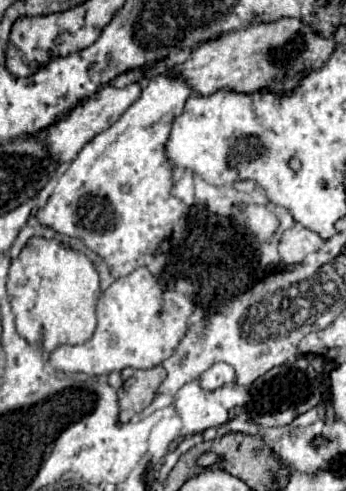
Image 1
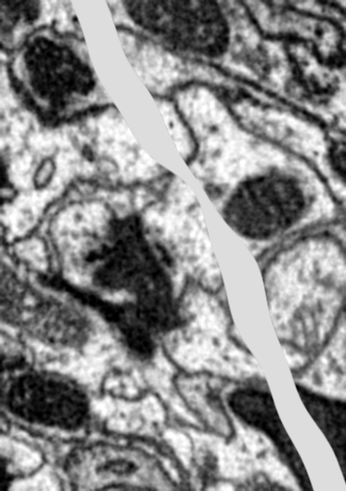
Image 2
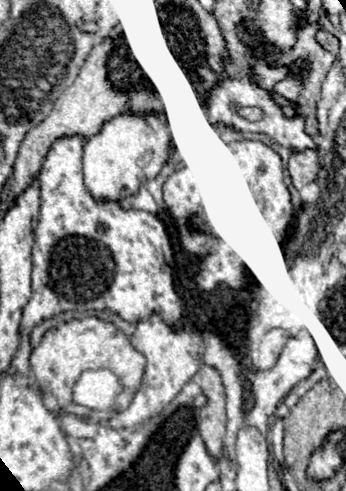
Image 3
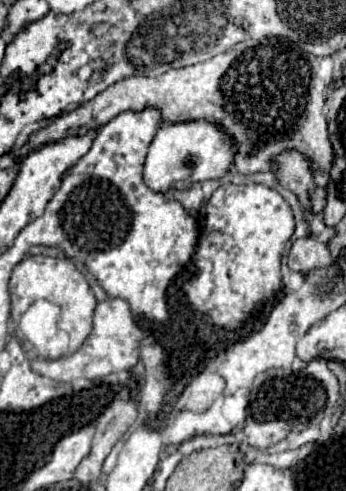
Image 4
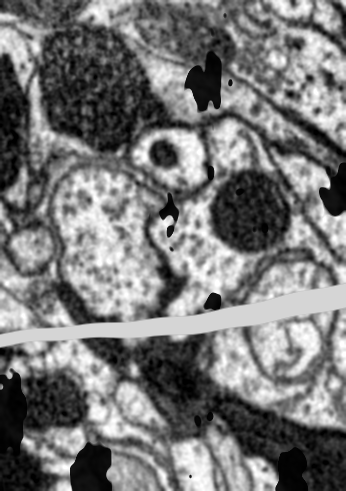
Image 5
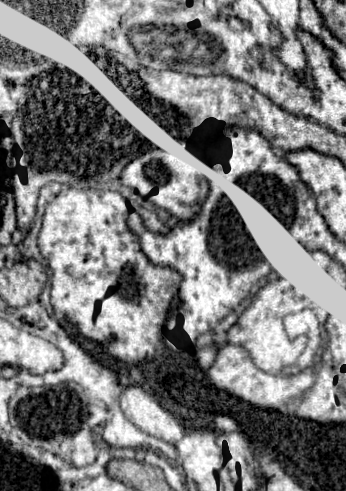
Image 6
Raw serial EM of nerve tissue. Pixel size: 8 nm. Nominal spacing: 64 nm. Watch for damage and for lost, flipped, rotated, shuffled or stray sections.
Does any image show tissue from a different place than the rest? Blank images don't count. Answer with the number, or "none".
none

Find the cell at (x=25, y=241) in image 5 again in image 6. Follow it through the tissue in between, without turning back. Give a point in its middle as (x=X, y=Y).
(x=22, y=285)

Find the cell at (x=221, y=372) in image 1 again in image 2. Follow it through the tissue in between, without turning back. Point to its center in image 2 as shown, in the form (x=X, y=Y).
(x=116, y=382)

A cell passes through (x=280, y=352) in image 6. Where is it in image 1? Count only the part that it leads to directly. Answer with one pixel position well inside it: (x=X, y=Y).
(x=52, y=288)

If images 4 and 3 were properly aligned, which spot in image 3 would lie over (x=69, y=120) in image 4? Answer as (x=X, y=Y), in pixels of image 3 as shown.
(x=5, y=203)

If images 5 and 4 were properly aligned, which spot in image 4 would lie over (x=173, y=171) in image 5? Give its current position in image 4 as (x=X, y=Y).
(x=176, y=180)

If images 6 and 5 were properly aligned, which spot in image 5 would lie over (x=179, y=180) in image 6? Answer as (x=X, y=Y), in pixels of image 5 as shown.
(x=186, y=167)

